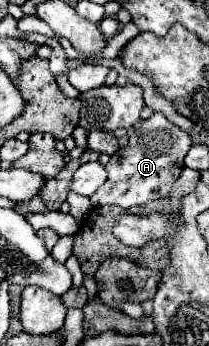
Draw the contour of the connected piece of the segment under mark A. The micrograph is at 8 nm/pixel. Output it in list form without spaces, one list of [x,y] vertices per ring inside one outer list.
[[[155,112],[147,120],[139,120],[129,132],[129,144],[119,148],[109,164],[105,184],[91,196],[93,206],[143,206],[153,200],[167,198],[173,182],[183,170],[183,158],[191,148],[191,138],[177,126],[173,126],[161,112]]]

